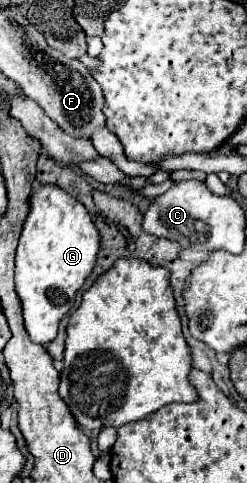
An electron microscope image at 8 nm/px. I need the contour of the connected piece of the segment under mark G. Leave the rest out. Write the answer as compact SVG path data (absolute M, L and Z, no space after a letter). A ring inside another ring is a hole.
M40 187L38 191L32 193L30 213L24 223L20 243L18 243L18 253L16 253L16 291L22 301L26 331L34 343L48 345L56 339L60 319L74 307L76 293L92 273L98 251L100 251L100 233L94 227L82 203L66 195L66 191L62 191L60 187Z

